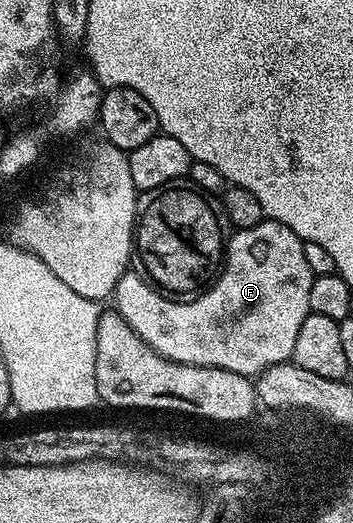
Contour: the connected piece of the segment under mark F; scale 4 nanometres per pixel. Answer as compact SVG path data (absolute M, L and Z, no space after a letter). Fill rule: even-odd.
M266 217L258 225L250 225L250 229L236 229L227 236L218 278L195 297L185 298L188 299L185 303L175 303L172 300L175 298L150 285L143 274L125 273L116 283L114 310L124 318L131 331L146 341L146 345L170 361L230 369L230 373L255 377L270 365L291 360L294 341L298 341L298 329L302 329L302 321L310 314L310 285L314 276L306 261L304 245L304 240L296 236L294 229Z

